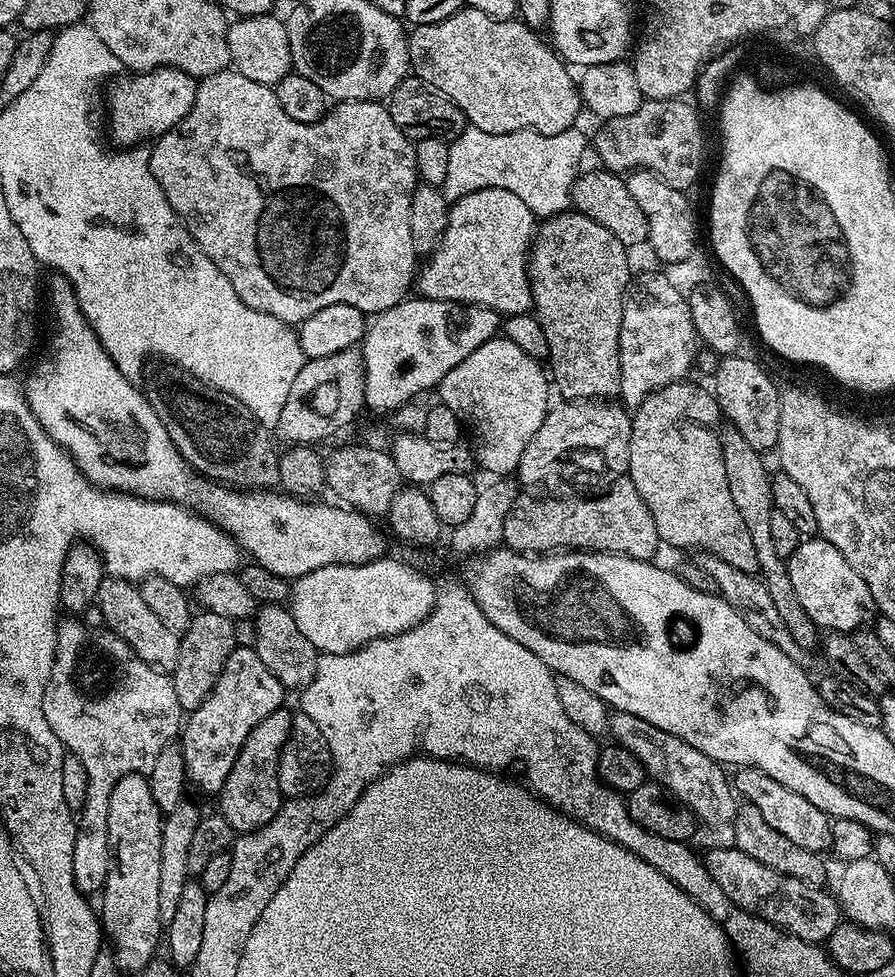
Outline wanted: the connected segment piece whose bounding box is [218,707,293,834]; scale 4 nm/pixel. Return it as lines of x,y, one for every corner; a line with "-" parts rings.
287,707
274,710
274,714
262,718
262,722
258,722
258,726
250,730
246,742
242,742
242,750
238,750
238,758
234,758
230,774
226,774
226,782
218,793
218,814
226,818
226,822
230,822
233,833
243,834
258,830
266,826
266,822
270,822
274,814
278,814
282,803
278,786
279,755
290,737
293,718
293,713
288,711

